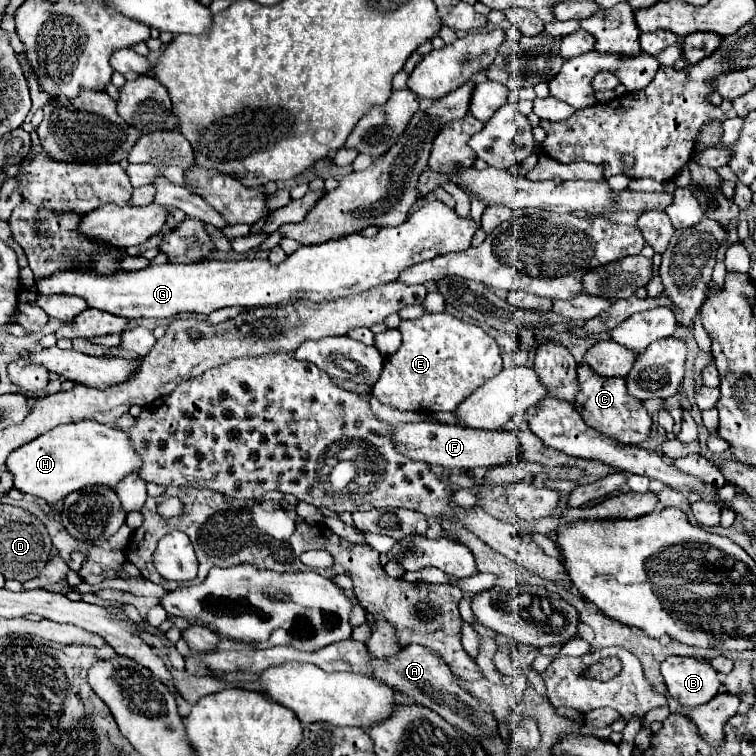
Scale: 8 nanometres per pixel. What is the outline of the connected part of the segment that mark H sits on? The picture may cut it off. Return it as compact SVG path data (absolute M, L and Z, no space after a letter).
M80 421L56 427L12 451L8 457L8 471L14 475L14 487L22 493L44 499L48 505L54 505L72 491L80 491L84 487L102 485L116 489L126 475L138 473L140 467L142 457L134 449L130 435L114 425L98 421Z

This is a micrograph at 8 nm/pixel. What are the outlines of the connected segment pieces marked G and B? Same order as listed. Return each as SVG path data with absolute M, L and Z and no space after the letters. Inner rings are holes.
M430 201L424 203L418 211L414 211L402 225L380 229L376 237L362 237L360 233L346 235L342 239L318 243L318 245L302 245L286 261L278 267L270 265L268 259L240 259L240 261L200 261L200 263L166 263L166 265L150 265L140 271L120 271L120 275L88 275L88 271L60 271L60 275L52 275L52 279L42 279L36 289L42 295L52 293L68 293L78 295L90 303L90 307L108 311L112 315L120 315L126 319L138 317L154 317L164 319L176 313L192 311L200 315L208 315L222 307L266 307L266 305L280 305L296 299L312 299L312 301L326 301L336 299L352 293L362 293L376 285L384 285L396 279L400 269L416 265L418 261L428 261L438 255L464 251L470 247L472 235L480 229L470 217L460 217L454 207L448 207L444 201Z
M668 657L660 673L664 677L668 695L684 707L698 707L716 697L720 689L718 671L704 659L696 657Z

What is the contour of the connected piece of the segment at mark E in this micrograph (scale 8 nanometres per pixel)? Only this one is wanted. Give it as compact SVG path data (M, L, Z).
M446 311L424 315L400 323L402 347L386 357L384 371L372 389L372 395L388 407L400 411L456 411L478 387L502 369L502 357L496 339L482 327L466 323Z

